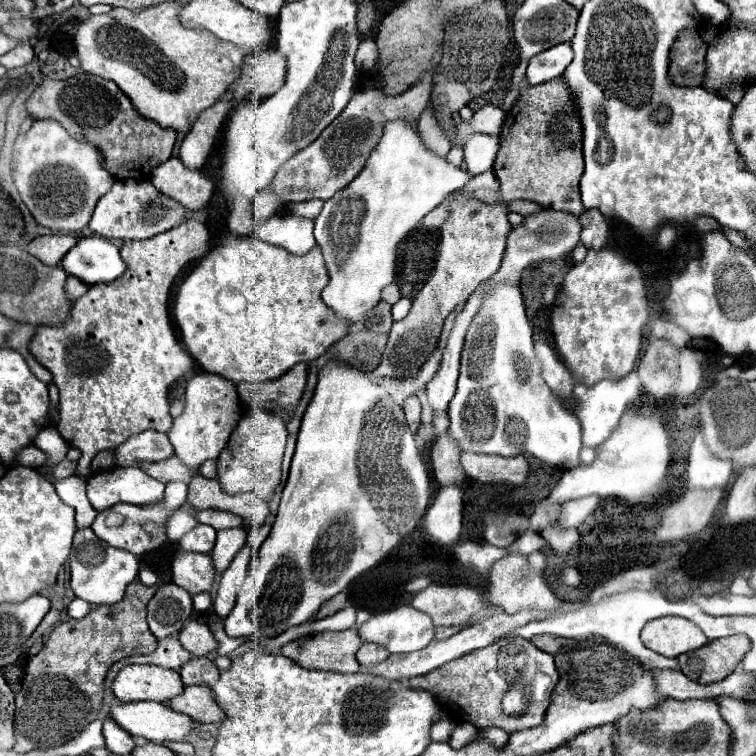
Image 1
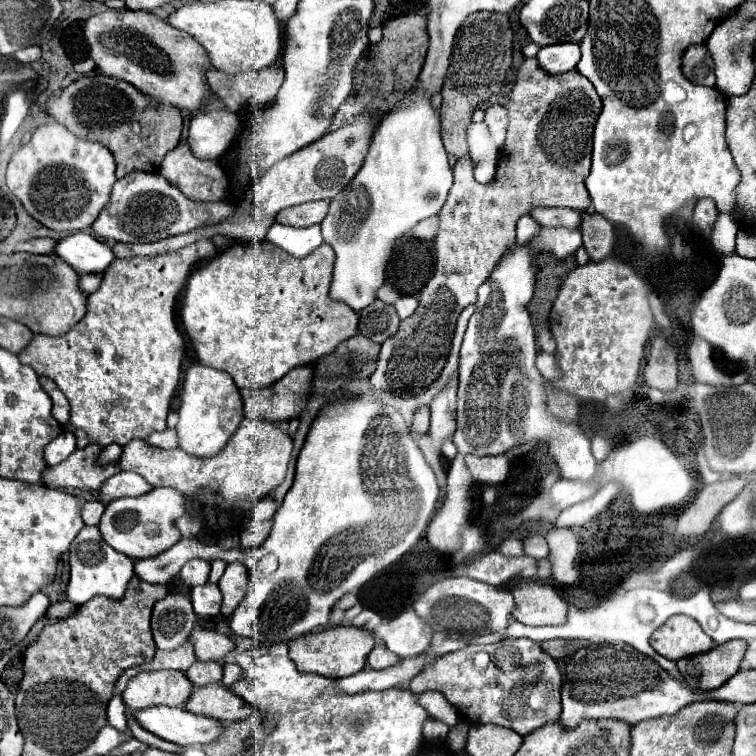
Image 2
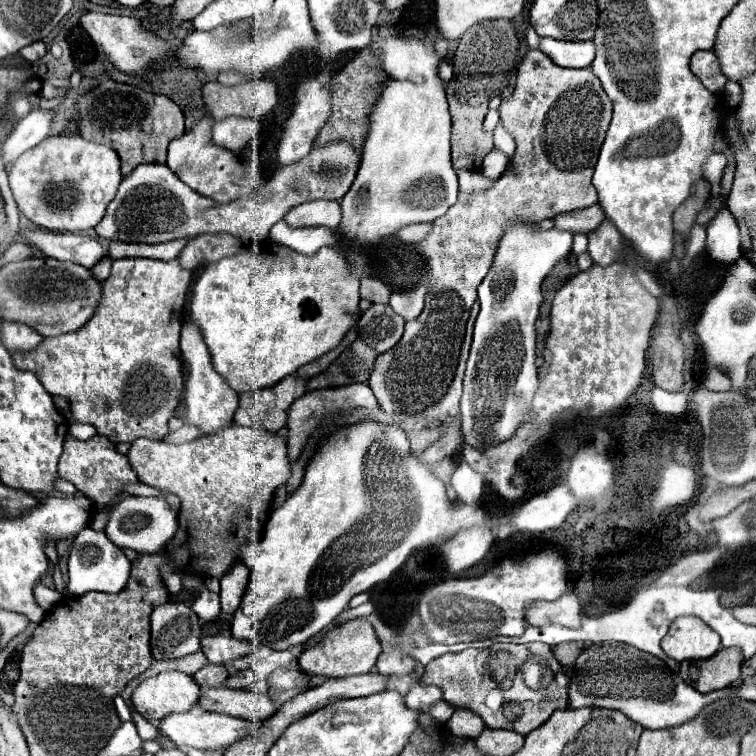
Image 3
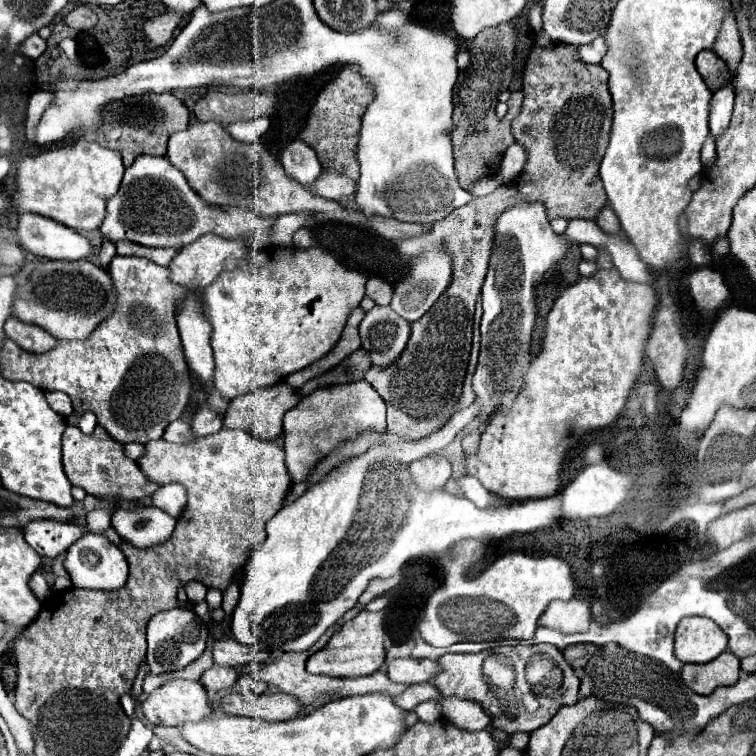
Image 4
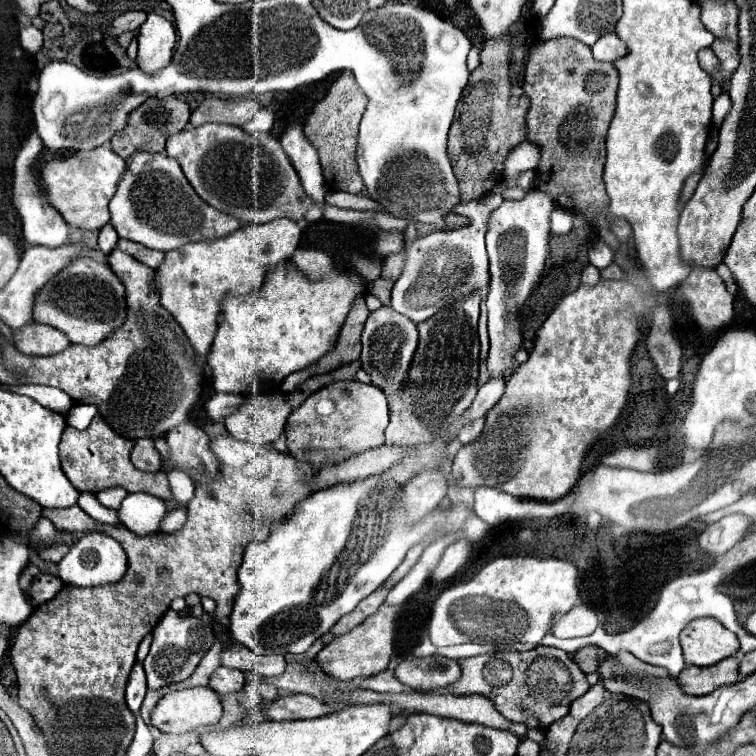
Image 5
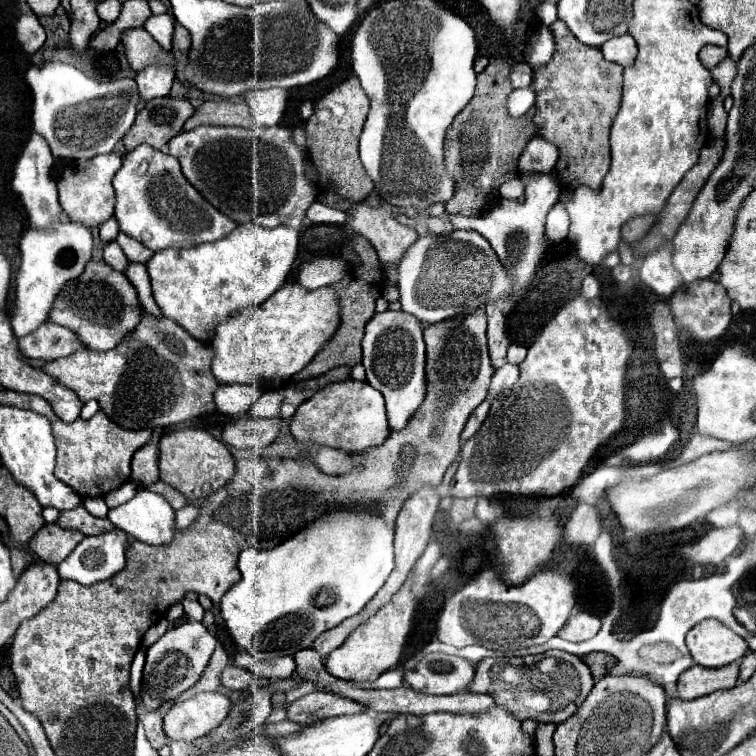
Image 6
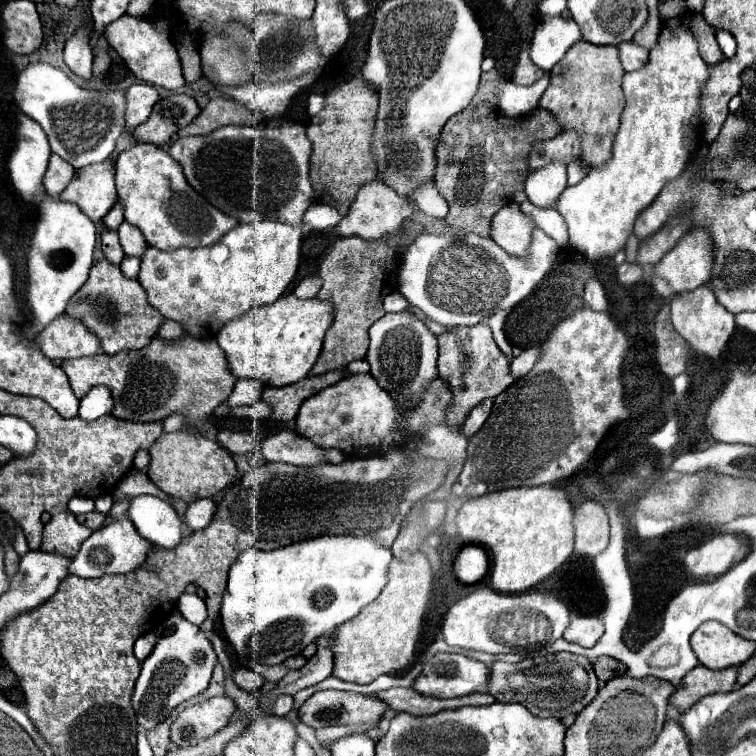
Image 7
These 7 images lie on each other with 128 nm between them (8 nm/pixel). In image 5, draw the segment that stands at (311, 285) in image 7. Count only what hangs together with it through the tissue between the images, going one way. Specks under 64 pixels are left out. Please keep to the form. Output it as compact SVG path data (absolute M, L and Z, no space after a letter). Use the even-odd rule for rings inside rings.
M298 248L292 256L292 262L302 270L310 280L320 280L328 270L334 268L332 258L316 248Z

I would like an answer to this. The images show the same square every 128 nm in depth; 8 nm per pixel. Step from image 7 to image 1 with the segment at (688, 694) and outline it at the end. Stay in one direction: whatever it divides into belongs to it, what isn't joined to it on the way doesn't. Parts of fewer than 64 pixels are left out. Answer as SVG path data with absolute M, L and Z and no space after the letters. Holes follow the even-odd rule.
M734 634L708 642L704 648L682 654L680 670L700 684L712 684L734 672L736 664L750 650L750 640L744 634Z

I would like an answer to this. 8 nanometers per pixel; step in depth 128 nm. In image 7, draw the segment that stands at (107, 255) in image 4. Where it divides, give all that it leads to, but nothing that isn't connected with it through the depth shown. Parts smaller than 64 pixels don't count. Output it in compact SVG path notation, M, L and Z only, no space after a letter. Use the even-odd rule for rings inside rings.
M120 202L104 216L104 226L108 228L108 230L118 230L118 226L124 222L124 214L122 214L122 208L120 208Z

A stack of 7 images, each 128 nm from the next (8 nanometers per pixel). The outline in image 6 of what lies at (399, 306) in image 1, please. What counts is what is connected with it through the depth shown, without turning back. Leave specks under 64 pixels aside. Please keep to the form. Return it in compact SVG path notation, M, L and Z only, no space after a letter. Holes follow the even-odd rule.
M454 230L440 236L418 238L398 264L400 306L422 324L434 324L456 314L468 314L486 302L510 292L510 278L498 262L488 240L474 230Z

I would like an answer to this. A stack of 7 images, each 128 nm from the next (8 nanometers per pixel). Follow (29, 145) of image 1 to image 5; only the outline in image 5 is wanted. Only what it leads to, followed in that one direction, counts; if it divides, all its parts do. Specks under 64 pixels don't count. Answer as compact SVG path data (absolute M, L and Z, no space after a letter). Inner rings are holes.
M106 146L86 152L74 152L66 158L52 158L42 162L38 170L38 184L48 198L48 204L60 212L68 226L80 230L100 230L108 224L108 202L116 192L118 180L124 174L124 160Z

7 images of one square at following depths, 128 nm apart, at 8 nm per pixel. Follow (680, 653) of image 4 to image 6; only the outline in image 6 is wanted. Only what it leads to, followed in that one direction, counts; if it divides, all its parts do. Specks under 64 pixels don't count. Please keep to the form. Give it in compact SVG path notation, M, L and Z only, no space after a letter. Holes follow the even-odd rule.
M702 620L686 634L686 646L694 664L704 668L720 668L740 660L746 652L746 640L736 636L718 620Z

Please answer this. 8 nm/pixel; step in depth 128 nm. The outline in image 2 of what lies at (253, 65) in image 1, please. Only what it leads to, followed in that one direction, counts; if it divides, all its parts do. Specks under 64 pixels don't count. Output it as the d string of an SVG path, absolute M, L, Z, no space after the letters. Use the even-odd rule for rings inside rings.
M268 66L264 70L242 74L226 74L214 68L208 72L210 88L232 112L238 112L244 100L258 104L272 102L278 88L282 86L282 80L284 70L280 66Z

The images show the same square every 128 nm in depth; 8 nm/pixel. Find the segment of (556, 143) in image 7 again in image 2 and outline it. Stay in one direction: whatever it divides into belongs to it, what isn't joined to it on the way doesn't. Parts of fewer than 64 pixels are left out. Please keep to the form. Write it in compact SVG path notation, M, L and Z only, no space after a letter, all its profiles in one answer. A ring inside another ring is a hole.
M500 104L488 106L486 114L484 114L484 122L490 128L490 134L494 136L494 140L498 144L502 144L504 136L506 136L506 108Z

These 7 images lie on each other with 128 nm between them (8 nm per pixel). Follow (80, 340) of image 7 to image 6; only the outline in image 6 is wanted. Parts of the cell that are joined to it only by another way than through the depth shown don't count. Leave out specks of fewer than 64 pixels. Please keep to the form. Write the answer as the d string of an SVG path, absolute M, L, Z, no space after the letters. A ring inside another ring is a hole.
M52 322L40 324L34 332L18 338L20 352L28 358L62 358L82 348L82 342L76 334L64 326L56 326Z

